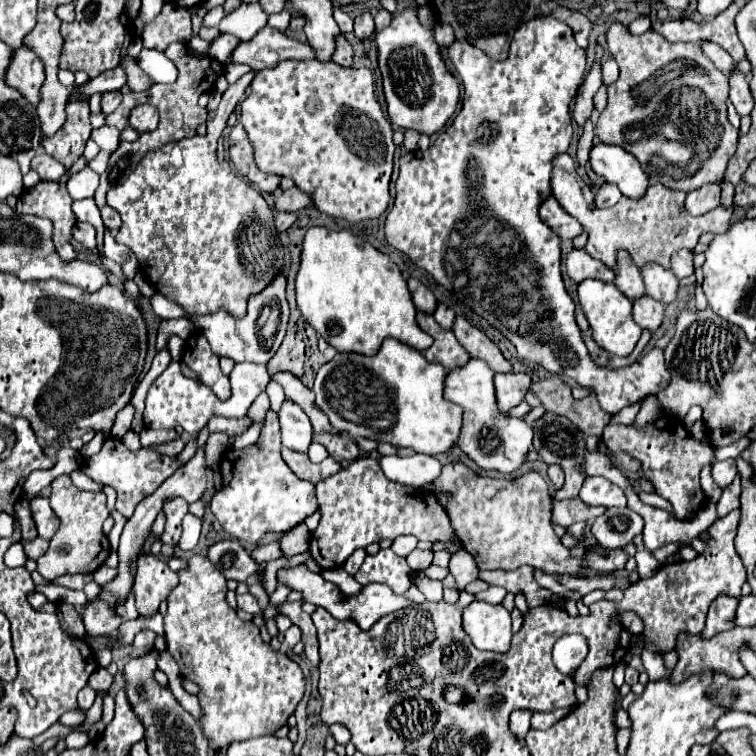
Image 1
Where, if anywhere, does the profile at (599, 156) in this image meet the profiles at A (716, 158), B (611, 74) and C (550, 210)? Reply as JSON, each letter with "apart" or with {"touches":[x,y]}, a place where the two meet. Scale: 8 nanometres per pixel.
{"A":{"touches":[632,155]},"B":"apart","C":"apart"}

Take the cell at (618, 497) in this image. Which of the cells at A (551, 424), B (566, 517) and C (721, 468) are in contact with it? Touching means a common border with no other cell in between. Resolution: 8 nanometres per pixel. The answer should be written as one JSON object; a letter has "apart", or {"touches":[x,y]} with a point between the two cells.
{"A":{"touches":[582,486]},"B":{"touches":[591,504]},"C":"apart"}

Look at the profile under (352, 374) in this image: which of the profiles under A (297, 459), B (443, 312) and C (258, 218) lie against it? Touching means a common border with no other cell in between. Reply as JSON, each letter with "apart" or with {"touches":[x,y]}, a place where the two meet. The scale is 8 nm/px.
{"A":"apart","B":"apart","C":"apart"}

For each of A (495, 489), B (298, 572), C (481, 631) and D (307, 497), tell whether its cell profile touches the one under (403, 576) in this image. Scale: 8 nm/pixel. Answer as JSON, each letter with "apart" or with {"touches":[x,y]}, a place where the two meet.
{"A":"apart","B":{"touches":[384,585]},"C":"apart","D":"apart"}

